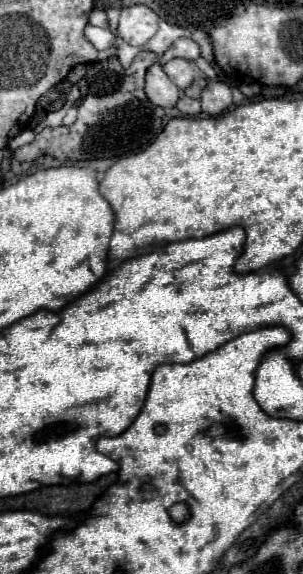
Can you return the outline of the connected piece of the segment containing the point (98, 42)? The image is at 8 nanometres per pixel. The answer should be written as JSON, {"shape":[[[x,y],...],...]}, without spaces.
{"shape":[[[87,25],[85,35],[87,35],[87,39],[89,39],[99,51],[109,49],[109,47],[115,45],[115,35],[113,35],[109,29],[101,29],[101,27],[95,27],[95,25]]]}

